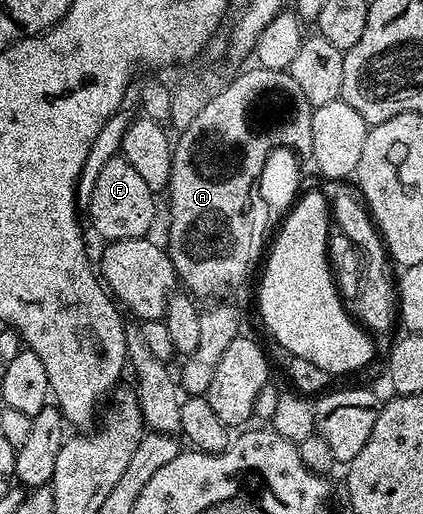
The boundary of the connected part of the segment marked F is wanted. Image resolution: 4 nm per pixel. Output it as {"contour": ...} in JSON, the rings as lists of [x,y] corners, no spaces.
{"contour":[[[117,155],[101,169],[97,183],[93,186],[93,198],[85,209],[91,215],[91,224],[103,242],[112,240],[142,240],[148,235],[151,223],[155,220],[156,193],[149,190],[145,178],[129,166],[122,155]]]}

